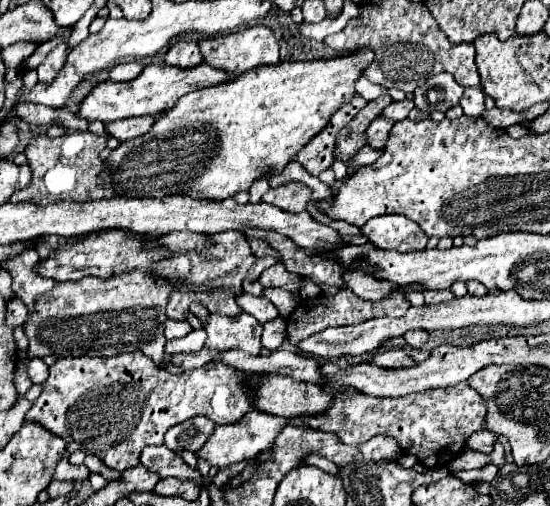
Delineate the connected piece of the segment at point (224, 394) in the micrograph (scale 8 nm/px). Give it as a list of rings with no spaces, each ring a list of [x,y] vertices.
[[[142,351],[122,353],[116,357],[62,357],[50,367],[50,377],[44,381],[42,395],[32,403],[26,421],[36,421],[54,435],[60,435],[68,443],[68,451],[84,451],[96,455],[104,465],[116,471],[136,467],[140,451],[146,445],[162,445],[170,427],[196,417],[206,415],[216,425],[236,423],[248,409],[254,409],[252,391],[244,383],[246,371],[228,367],[224,363],[206,363],[200,369],[174,375],[166,369],[158,369]]]

